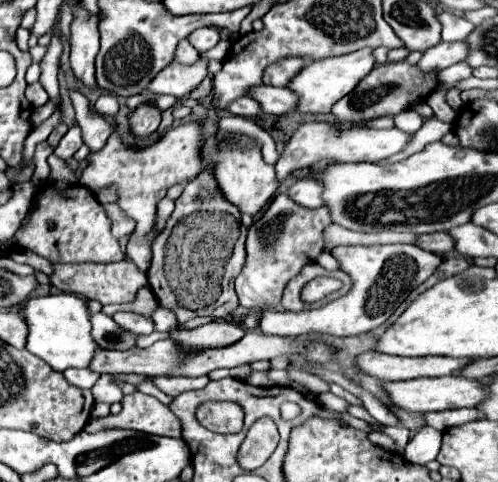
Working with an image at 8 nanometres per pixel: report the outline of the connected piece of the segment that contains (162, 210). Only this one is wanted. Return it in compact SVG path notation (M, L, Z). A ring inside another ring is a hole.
M163 198L163 200L159 202L159 206L157 206L157 224L155 224L155 232L157 232L157 234L165 230L165 224L167 224L167 220L169 220L171 212L173 212L173 200Z

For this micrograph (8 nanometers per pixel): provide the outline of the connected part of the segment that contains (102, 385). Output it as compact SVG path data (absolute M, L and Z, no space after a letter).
M103 374L95 382L91 392L93 392L93 398L97 402L113 404L113 402L121 402L121 398L123 398L123 392L117 386L117 382L125 382L125 384L133 384L135 386L135 384L141 384L143 380L147 380L147 378L137 376L137 374Z

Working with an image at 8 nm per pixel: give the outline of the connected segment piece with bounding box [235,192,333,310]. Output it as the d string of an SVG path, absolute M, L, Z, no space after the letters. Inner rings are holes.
M285 192L275 196L267 212L255 220L247 234L247 258L241 274L235 280L235 290L239 304L245 308L275 308L281 302L281 294L291 278L295 278L305 264L317 260L321 252L327 250L323 230L331 224L331 214L327 206L305 208L293 202Z

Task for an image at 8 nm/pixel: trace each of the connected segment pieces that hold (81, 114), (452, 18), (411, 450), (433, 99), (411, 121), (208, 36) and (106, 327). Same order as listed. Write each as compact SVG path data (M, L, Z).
M71 92L71 102L75 108L75 118L79 128L83 130L83 142L91 148L91 152L105 146L107 136L115 130L113 124L109 124L101 114L97 114L91 106L87 96L81 92Z
M441 12L441 14L437 14L437 20L443 26L443 32L441 32L443 42L465 40L469 36L469 32L475 30L475 26L471 22L455 16L453 12Z
M424 426L404 450L404 458L412 464L426 465L436 459L442 444L442 432Z
M435 90L425 101L433 110L434 116L441 121L454 121L457 113L448 105L446 94L448 90Z
M405 110L405 112L397 114L393 120L395 120L395 126L399 130L409 132L409 134L415 134L424 122L423 118L415 110Z
M207 26L207 28L199 28L197 32L193 32L193 34L189 36L189 40L193 42L193 46L195 46L199 52L203 52L203 50L213 48L213 46L221 40L221 34L219 34L217 28Z
M93 316L93 336L105 350L129 350L137 342L137 334L123 330L111 316Z

